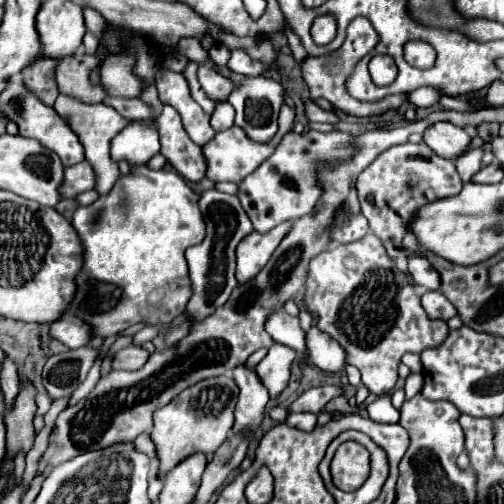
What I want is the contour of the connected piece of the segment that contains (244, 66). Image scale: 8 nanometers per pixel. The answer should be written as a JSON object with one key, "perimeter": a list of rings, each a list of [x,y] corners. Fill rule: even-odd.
{"perimeter":[[[234,49],[232,51],[228,67],[236,73],[242,73],[242,75],[264,75],[270,69],[266,63],[248,57],[248,53],[244,49]]]}

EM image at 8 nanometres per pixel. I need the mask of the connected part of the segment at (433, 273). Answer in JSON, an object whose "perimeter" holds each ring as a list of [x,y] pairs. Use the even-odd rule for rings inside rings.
{"perimeter":[[[424,255],[408,257],[408,273],[412,275],[414,283],[424,289],[438,289],[440,287],[440,273],[432,267],[432,263]]]}

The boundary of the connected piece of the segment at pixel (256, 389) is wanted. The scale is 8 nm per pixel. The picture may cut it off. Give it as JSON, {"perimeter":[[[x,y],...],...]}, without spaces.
{"perimeter":[[[240,365],[234,369],[234,381],[240,389],[236,413],[234,413],[236,415],[234,431],[250,429],[254,433],[254,429],[264,419],[264,407],[270,401],[268,389],[262,385],[258,373],[246,365]]]}

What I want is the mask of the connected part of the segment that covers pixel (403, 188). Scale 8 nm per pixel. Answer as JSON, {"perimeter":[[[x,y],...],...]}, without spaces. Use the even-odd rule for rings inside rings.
{"perimeter":[[[404,143],[380,153],[380,157],[360,173],[356,189],[362,215],[368,219],[372,233],[380,237],[392,259],[402,259],[420,249],[416,239],[404,229],[404,221],[408,221],[420,205],[460,193],[462,179],[450,159],[438,157],[424,143]]]}

